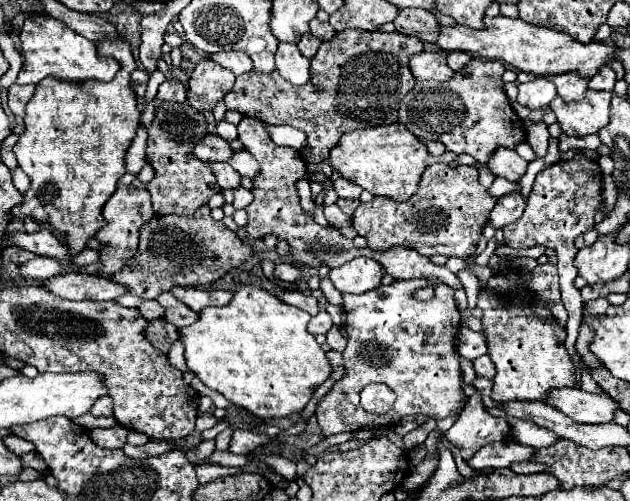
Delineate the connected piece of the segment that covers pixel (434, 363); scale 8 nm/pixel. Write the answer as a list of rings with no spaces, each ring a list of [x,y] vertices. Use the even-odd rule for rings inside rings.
[[[425,278],[395,280],[387,286],[377,286],[375,290],[369,290],[365,294],[343,294],[343,310],[345,310],[345,330],[349,336],[347,348],[343,350],[345,374],[339,382],[333,384],[333,388],[317,404],[315,416],[317,416],[323,436],[331,436],[339,432],[353,432],[363,426],[371,426],[371,428],[395,426],[405,416],[421,414],[431,420],[443,420],[449,416],[457,416],[467,396],[463,392],[461,356],[455,350],[455,336],[457,336],[457,330],[461,328],[461,314],[457,310],[457,304],[453,300],[453,290],[449,290],[449,286],[441,282],[439,284],[427,282]],[[425,286],[431,286],[435,290],[433,300],[429,302],[413,300],[413,292]],[[371,382],[383,382],[395,392],[397,402],[393,404],[393,410],[377,416],[361,408],[359,392],[363,386]]]

